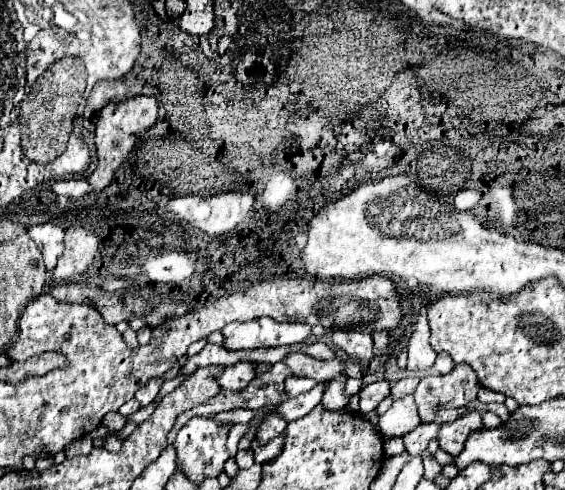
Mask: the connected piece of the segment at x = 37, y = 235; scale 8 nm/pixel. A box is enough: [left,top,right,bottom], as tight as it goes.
[29,224,63,270]

